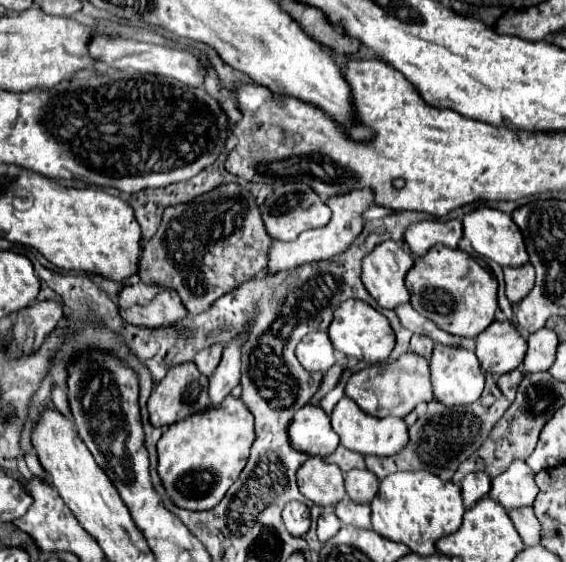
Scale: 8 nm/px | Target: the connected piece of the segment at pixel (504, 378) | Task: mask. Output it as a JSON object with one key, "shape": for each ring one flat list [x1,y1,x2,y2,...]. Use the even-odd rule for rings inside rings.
{"shape":[[519,369,509,371,509,373,505,373,505,375,501,375,501,377,497,379,497,385,499,385,501,393,503,393,509,401,513,401,513,399,515,399,515,391,517,391,517,387,519,387,521,379,523,379,523,373,521,373]]}

